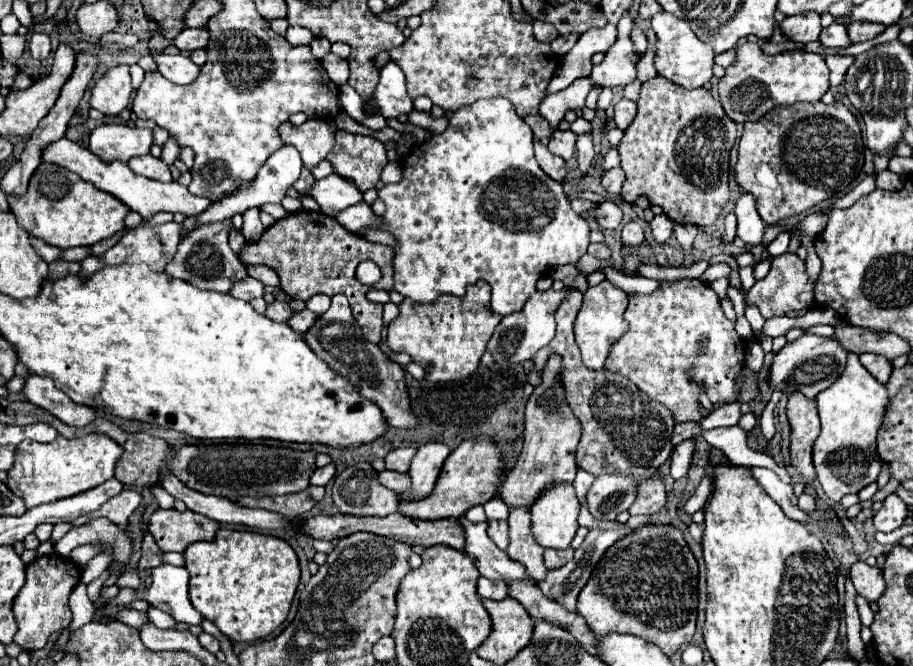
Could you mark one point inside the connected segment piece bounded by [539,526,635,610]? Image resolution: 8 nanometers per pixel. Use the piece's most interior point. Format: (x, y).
(563, 585)

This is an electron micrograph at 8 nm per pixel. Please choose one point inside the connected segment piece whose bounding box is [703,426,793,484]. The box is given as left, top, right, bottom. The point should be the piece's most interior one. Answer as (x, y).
(733, 441)

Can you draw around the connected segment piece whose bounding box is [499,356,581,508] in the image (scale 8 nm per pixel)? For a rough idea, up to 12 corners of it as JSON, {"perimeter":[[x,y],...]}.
{"perimeter":[[551,356],[525,410],[523,450],[499,498],[531,508],[573,484],[581,424]]}

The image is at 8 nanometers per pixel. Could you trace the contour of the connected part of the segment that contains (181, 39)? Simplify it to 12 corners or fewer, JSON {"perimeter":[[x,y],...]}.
{"perimeter":[[185,28],[173,44],[179,50],[199,50],[209,44],[207,28]]}

